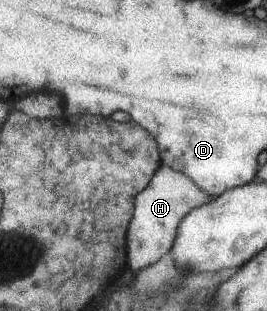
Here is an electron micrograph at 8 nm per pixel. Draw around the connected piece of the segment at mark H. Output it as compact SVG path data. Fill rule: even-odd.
M162 165L150 185L137 197L135 214L127 235L129 267L132 271L140 271L170 252L178 237L179 225L183 217L193 209L202 207L212 200L212 195L200 189L188 175L170 166Z

